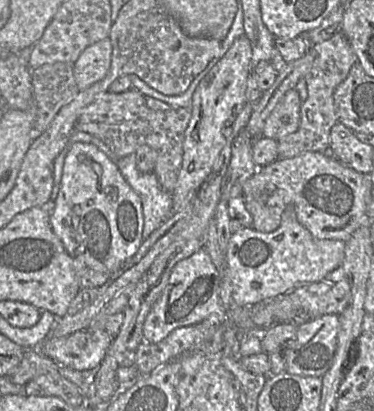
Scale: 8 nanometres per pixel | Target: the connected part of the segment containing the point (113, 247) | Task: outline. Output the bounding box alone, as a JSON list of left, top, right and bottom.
[50,143,144,274]

